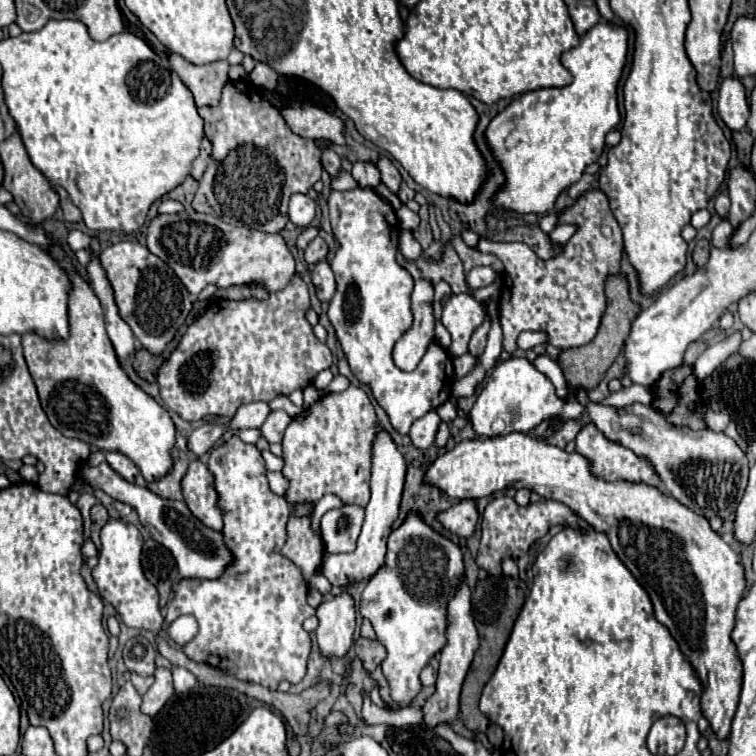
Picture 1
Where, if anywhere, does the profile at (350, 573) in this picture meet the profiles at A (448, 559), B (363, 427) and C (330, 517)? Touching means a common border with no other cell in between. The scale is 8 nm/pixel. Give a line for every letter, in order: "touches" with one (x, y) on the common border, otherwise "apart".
A: touches (385, 556)
B: touches (370, 467)
C: touches (357, 538)

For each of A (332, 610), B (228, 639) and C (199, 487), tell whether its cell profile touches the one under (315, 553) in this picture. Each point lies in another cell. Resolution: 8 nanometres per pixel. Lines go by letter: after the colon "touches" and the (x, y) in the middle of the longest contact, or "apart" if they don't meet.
A: apart
B: touches (289, 558)
C: apart

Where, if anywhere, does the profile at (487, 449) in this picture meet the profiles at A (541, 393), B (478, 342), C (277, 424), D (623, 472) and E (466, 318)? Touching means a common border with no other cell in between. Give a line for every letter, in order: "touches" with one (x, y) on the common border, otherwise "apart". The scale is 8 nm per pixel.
A: touches (503, 434)
B: apart
C: apart
D: touches (614, 480)
E: apart

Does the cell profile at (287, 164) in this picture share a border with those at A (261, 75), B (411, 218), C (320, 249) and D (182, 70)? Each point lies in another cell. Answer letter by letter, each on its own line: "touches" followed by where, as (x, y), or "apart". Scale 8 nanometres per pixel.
A: touches (254, 84)
B: apart
C: apart
D: touches (218, 101)

